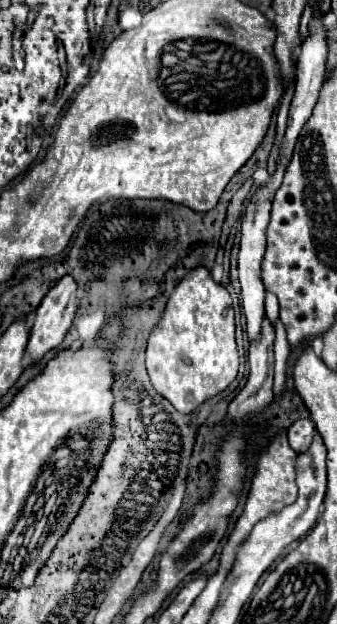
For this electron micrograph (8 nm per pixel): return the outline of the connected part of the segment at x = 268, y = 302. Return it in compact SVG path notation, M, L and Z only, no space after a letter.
M267 292L265 294L265 312L271 318L271 322L275 322L279 318L279 304L277 304L277 296Z

